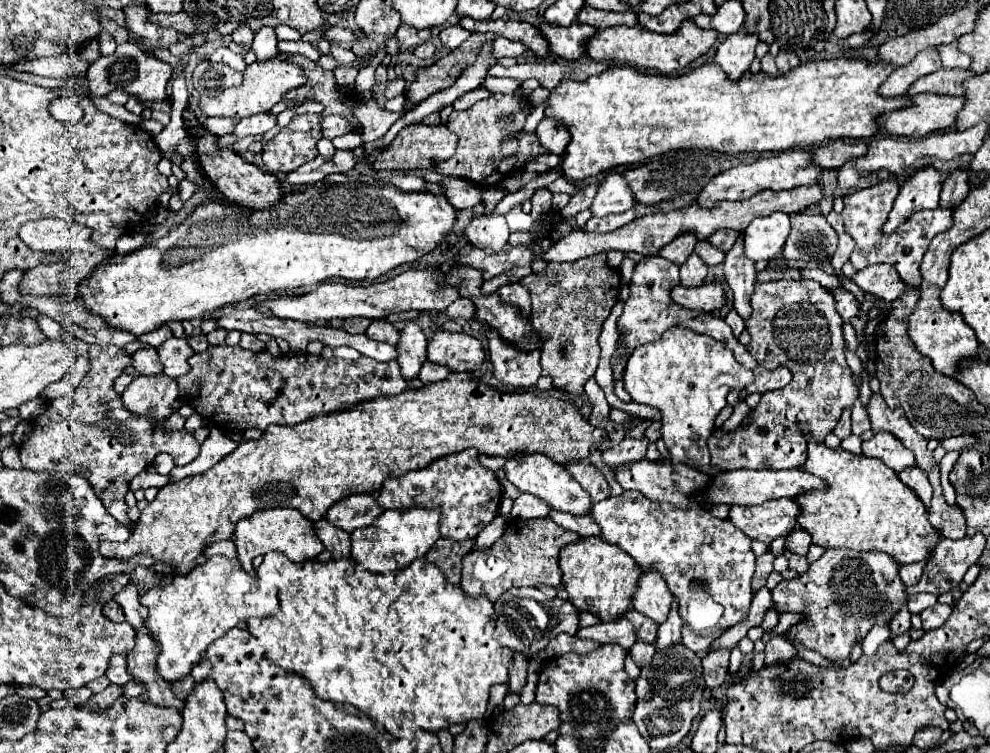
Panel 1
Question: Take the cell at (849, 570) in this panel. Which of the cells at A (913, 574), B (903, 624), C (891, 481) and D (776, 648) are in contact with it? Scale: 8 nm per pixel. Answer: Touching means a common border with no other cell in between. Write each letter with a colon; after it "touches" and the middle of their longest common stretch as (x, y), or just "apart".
A: touches (901, 578)
B: touches (896, 614)
C: touches (866, 551)
D: touches (787, 639)

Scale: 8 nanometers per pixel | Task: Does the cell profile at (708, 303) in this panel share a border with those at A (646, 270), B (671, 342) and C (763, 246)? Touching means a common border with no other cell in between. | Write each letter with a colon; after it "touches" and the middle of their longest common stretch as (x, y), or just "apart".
A: touches (684, 306)
B: apart
C: apart

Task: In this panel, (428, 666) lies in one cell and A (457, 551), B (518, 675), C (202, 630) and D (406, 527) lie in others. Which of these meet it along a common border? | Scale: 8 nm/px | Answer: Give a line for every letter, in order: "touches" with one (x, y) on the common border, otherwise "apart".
A: touches (441, 572)
B: touches (511, 669)
C: touches (275, 594)
D: touches (395, 570)

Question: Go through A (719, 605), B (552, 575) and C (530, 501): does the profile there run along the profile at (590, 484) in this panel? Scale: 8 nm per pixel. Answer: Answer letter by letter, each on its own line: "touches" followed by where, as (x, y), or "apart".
A: touches (600, 500)
B: apart
C: apart

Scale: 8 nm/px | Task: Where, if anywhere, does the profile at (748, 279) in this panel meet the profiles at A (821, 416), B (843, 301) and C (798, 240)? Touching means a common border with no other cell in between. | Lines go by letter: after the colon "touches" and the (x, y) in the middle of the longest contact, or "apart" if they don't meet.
A: touches (750, 303)
B: apart
C: apart

